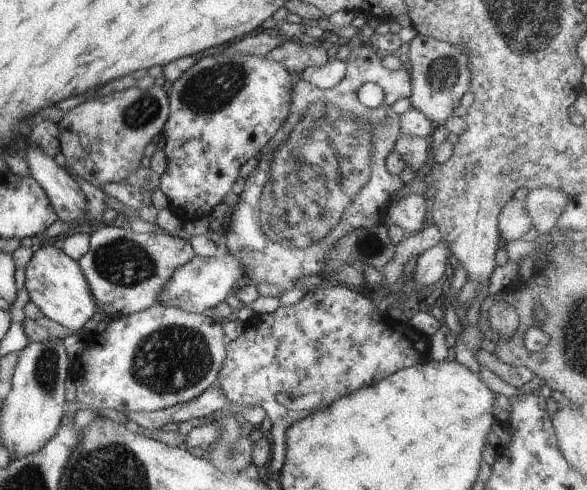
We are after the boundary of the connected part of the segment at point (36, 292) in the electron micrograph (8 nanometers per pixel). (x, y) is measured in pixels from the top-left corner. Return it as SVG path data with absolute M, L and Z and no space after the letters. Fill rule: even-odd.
M52 241L38 247L28 262L25 288L28 288L30 301L42 310L45 318L73 333L82 333L84 325L98 312L96 298L78 262L66 256L61 249L55 248Z

